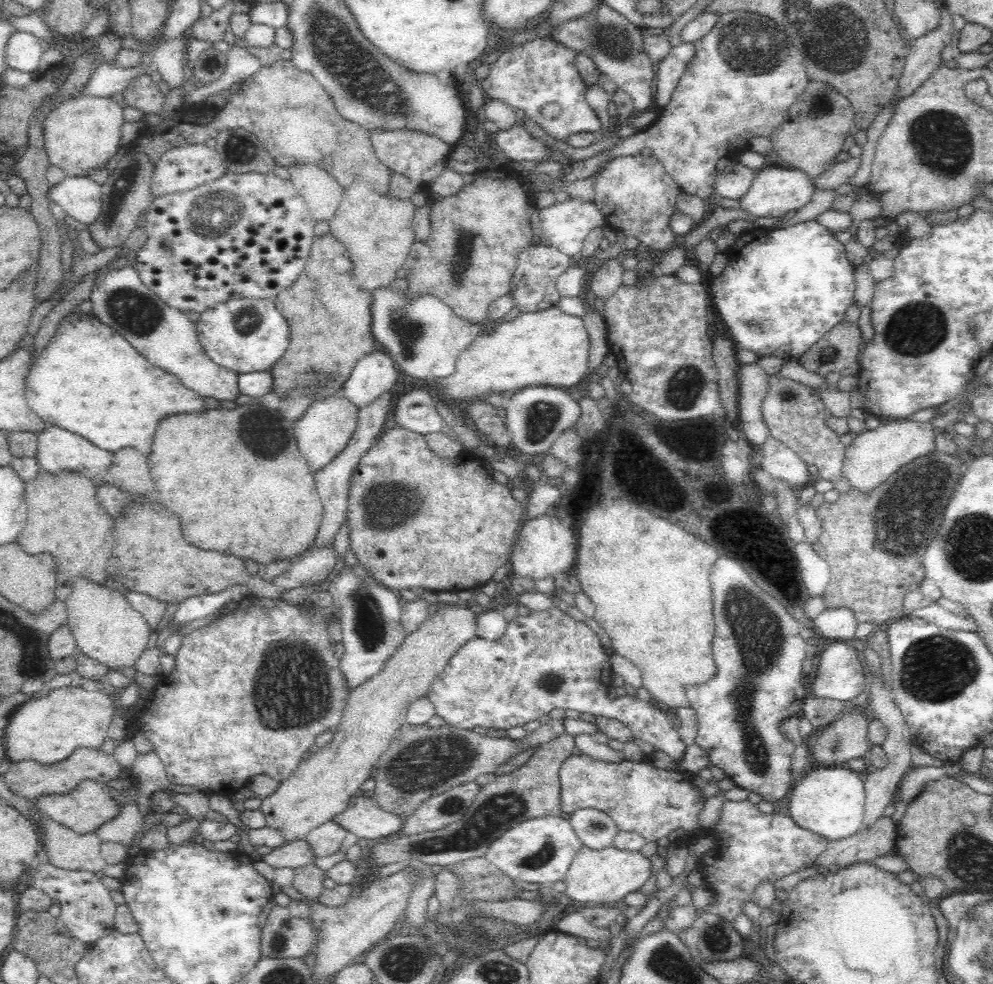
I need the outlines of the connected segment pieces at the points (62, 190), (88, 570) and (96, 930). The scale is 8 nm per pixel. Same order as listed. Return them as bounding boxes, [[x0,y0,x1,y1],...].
[[49,176,102,226],[16,468,114,601],[32,863,116,944]]

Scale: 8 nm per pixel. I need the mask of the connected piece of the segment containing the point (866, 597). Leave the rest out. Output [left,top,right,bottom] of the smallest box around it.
[812,451,966,624]

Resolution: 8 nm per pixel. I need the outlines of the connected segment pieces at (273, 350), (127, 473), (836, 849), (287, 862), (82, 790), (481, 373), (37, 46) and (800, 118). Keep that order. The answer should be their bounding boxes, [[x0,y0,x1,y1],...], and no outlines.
[[196,298,290,373],[101,447,153,495],[816,816,896,868],[262,840,315,868],[35,779,122,834],[419,306,590,405],[4,30,45,73],[769,81,855,180]]

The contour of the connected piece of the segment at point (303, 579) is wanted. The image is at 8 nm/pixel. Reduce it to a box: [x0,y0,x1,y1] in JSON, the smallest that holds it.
[271,542,336,591]

